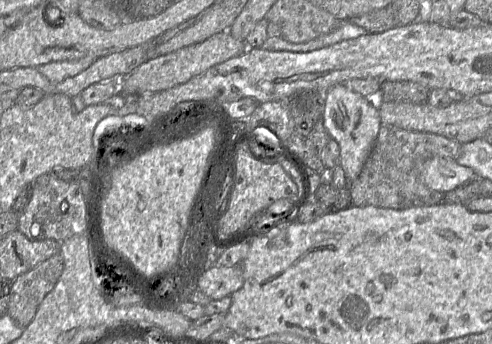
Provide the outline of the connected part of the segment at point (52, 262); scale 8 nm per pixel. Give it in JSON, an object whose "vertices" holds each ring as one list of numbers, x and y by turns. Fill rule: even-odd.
{"vertices":[[59,252,12,281,8,315,16,324,23,328,30,324,38,306,57,283,63,267,63,257]]}

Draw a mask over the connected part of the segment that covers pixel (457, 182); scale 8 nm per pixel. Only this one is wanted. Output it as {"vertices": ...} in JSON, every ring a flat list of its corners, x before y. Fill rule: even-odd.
{"vertices":[[434,156,422,164,424,184,442,193,448,193,464,185,474,175,475,172,471,168,444,157]]}

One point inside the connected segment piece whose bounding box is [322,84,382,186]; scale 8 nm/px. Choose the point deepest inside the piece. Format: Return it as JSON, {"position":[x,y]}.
{"position":[353,121]}

